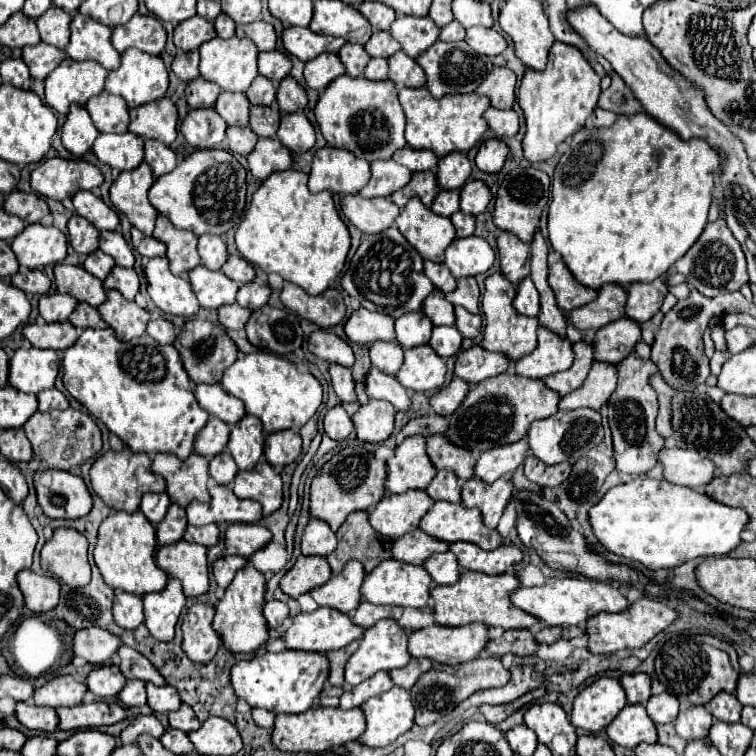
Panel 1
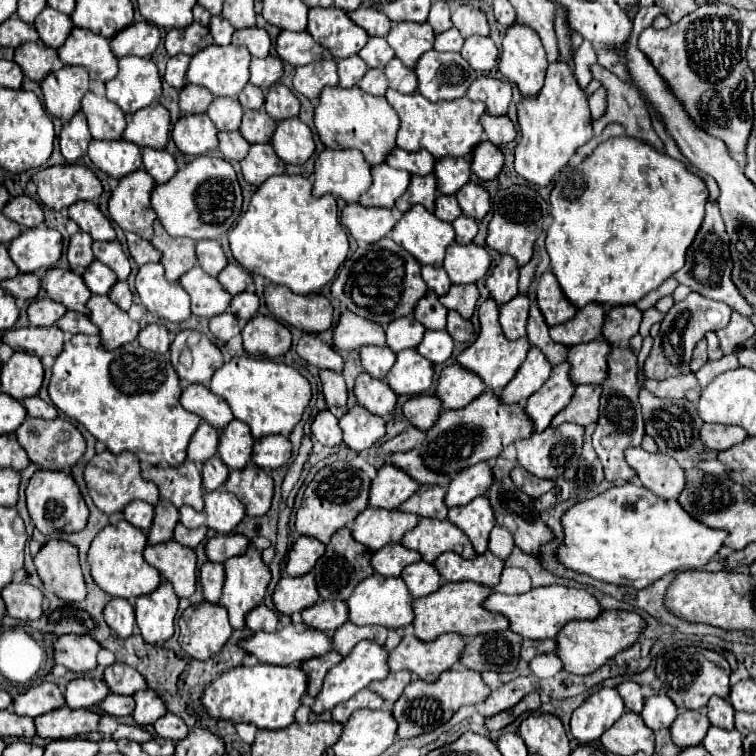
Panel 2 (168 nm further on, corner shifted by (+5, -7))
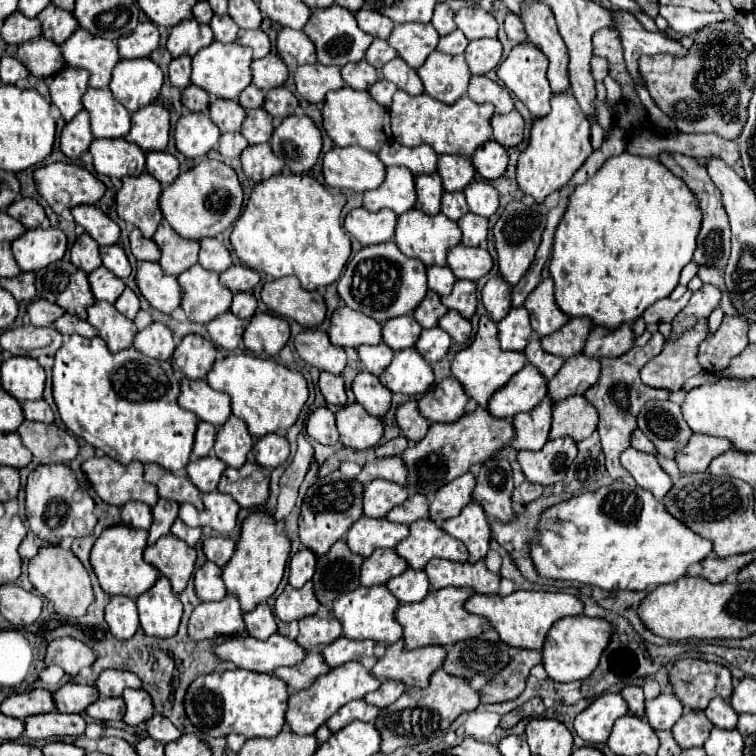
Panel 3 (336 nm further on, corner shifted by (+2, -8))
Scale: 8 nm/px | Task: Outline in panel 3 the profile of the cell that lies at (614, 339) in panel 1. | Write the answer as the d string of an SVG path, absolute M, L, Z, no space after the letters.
M575 354L567 358L561 366L561 370L549 380L549 394L555 402L573 396L573 394L583 394L587 388L591 388L601 372L599 360L585 356L585 354Z

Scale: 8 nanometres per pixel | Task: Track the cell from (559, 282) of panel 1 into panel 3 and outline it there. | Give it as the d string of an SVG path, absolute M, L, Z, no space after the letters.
M543 280L525 300L527 310L531 312L531 326L539 336L547 336L567 324L569 316L559 312L553 296L553 280Z

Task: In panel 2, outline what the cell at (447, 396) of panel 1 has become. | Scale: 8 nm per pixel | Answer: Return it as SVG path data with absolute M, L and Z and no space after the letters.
M434 395L412 397L402 407L404 417L412 425L416 425L416 429L420 429L420 431L428 431L428 427L432 427L436 423L440 411L442 411L442 403Z

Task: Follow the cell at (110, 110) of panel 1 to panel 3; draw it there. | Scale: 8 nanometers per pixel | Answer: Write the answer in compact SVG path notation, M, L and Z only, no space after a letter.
M89 88L83 96L83 106L91 118L91 130L95 138L121 138L131 128L131 116L119 104L109 88Z

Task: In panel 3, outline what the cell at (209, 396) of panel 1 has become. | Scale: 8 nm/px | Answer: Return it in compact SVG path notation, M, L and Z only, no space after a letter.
M181 380L179 406L197 414L199 420L221 426L231 416L229 396L213 390L207 380Z

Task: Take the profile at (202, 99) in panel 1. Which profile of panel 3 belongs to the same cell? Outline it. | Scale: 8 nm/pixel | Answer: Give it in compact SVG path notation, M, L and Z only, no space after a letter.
M191 84L191 86L187 86L181 94L183 94L183 96L181 96L181 102L183 102L183 106L185 106L189 112L207 112L211 98L209 98L209 94L207 94L203 88Z

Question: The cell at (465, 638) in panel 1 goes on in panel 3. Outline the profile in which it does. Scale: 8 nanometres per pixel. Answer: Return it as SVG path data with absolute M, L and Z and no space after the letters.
M405 640L391 644L383 658L373 666L373 674L383 680L401 680L407 686L427 688L429 678L435 670L443 666L447 650L443 646L423 646L417 650L407 650Z

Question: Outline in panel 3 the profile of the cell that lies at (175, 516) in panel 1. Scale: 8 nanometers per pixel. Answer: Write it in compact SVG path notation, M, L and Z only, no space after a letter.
M159 498L159 502L153 506L153 524L149 528L149 544L155 544L161 536L167 536L171 532L171 526L177 520L177 510L179 510L177 502Z

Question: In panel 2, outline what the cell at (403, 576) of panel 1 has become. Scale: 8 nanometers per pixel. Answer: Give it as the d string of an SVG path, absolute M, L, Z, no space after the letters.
M372 575L364 579L346 601L348 607L348 621L362 627L362 625L382 625L386 629L398 629L406 627L414 621L412 613L412 595L408 593L408 587L404 585L402 577L382 577Z

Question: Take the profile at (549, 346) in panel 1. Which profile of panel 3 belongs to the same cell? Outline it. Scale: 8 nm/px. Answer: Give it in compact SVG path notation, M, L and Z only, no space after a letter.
M525 364L495 396L487 410L497 418L513 418L517 412L527 412L547 394L547 378L531 364Z

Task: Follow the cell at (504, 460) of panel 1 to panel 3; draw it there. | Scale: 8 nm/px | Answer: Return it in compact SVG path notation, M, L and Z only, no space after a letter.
M467 472L455 478L451 484L439 488L439 492L435 492L435 498L431 502L431 520L447 520L457 516L461 508L465 508L473 500L471 496L473 488L475 488L473 472Z

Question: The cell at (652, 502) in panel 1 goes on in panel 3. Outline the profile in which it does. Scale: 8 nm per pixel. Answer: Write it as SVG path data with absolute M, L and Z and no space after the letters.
M621 482L585 492L545 510L539 522L539 538L531 546L533 564L541 576L593 584L603 590L645 590L649 586L673 582L685 576L691 564L703 562L711 552L713 544L675 520L651 492Z

